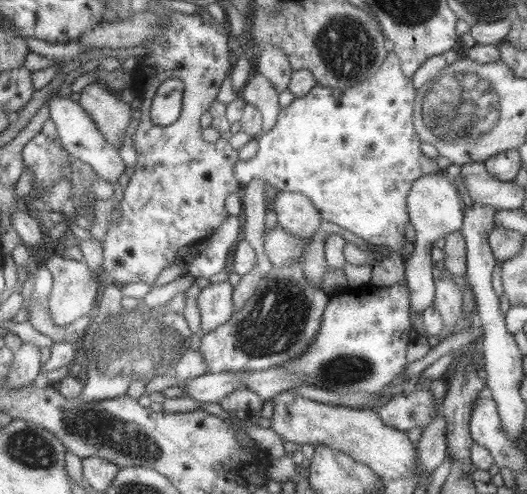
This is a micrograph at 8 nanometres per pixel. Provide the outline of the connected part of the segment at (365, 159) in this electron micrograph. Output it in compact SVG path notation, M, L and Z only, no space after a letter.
M393 51L387 52L386 58L380 63L378 70L364 82L356 86L349 86L344 90L326 86L313 86L304 96L294 97L286 107L281 108L278 111L277 119L275 120L272 131L269 133L263 133L260 135L259 144L260 149L258 155L254 159L250 159L248 162L239 161L236 163L236 178L239 179L240 184L245 187L252 183L254 180L264 179L264 181L271 183L278 191L286 192L300 192L304 194L306 198L311 200L319 210L319 214L322 216L322 220L338 225L338 227L352 232L356 236L359 236L366 243L374 244L378 246L386 246L390 251L397 252L401 255L405 252L403 247L404 227L409 222L406 198L408 192L412 187L412 184L420 176L430 175L438 173L438 166L436 160L426 158L421 154L420 140L418 134L414 131L412 124L412 105L414 100L416 89L411 85L410 79L404 76L404 73L400 70L399 60Z

